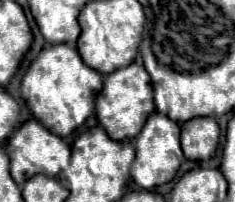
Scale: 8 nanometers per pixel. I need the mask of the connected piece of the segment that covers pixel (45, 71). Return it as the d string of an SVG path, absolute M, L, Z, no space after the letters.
M48 45L40 51L38 59L26 71L20 85L20 95L26 99L34 117L50 133L68 137L94 113L94 101L100 89L102 75L84 65L76 49L72 49L70 45Z

